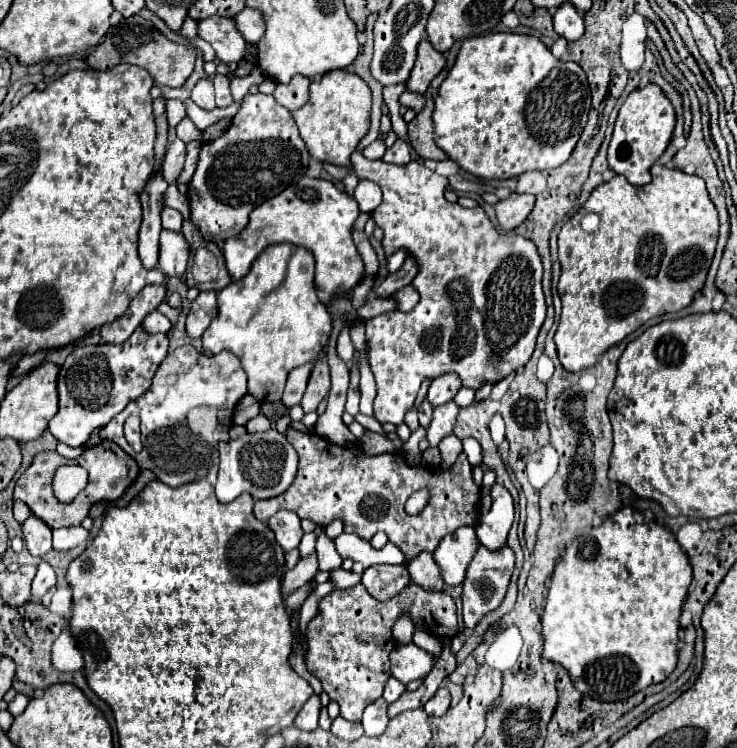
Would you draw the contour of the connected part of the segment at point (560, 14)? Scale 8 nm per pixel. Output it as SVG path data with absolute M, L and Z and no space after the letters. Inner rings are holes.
M564 3L558 7L556 15L554 15L554 31L568 39L568 41L576 41L582 37L584 33L584 19L582 15L576 11L574 5Z

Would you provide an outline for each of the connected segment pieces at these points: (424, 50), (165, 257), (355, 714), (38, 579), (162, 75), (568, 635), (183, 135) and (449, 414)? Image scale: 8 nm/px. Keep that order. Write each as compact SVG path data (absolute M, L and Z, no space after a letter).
M428 39L420 41L416 65L408 77L408 91L426 93L430 81L444 69L444 65L446 57L440 51L436 51Z
M162 231L160 235L160 259L158 269L166 277L182 277L188 265L188 243L182 233Z
M416 583L388 601L376 601L364 585L336 589L320 599L318 615L306 629L306 667L322 681L330 699L340 705L340 715L344 719L360 721L366 705L382 697L386 681L392 677L388 659L396 645L392 639L392 625L404 611L410 611L413 623L423 621L428 631L436 637L452 639L458 633L454 599L446 593L424 591Z
M42 561L42 563L38 565L38 573L36 573L34 581L32 581L32 599L36 599L36 597L44 597L46 591L48 591L50 587L54 587L54 585L56 585L56 573L54 573L54 567L52 567L50 563Z
M134 15L134 17L124 19L120 25L112 27L106 33L104 41L86 57L86 61L88 61L88 65L92 69L98 69L98 71L108 71L108 69L112 69L112 67L116 67L120 63L138 65L138 67L146 69L158 85L182 87L184 81L194 71L196 49L166 39L156 27L152 27L150 23L146 23L146 19Z
M632 507L620 509L618 513L608 517L600 527L590 529L586 535L576 537L566 547L566 555L558 561L554 575L552 575L550 589L548 589L546 607L542 613L542 637L544 637L542 657L548 661L554 661L554 663L560 663L570 673L574 687L588 697L596 697L598 701L624 701L624 699L632 697L638 691L644 691L646 687L650 687L654 683L662 683L676 669L676 663L678 663L680 615L682 615L682 605L684 605L690 581L692 581L692 567L690 567L686 551L678 545L674 533L670 529L658 525L658 523L646 523L644 517L638 511L634 511Z
M188 117L178 123L176 133L178 133L178 137L180 137L186 145L188 145L190 141L202 141L202 131L200 131Z
M448 401L444 405L434 407L432 421L430 421L428 429L426 429L426 433L428 433L426 437L428 437L430 447L436 447L442 437L452 433L454 423L456 423L456 415L458 415L458 405L454 401Z

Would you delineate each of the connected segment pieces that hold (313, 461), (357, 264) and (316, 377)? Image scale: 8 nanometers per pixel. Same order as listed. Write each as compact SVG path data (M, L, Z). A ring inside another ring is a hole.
M288 429L286 437L300 457L298 475L290 489L280 497L254 501L254 515L260 521L268 521L282 509L294 511L300 519L312 519L322 525L342 517L344 531L354 533L364 541L370 541L378 531L386 531L388 539L400 547L406 561L412 561L422 551L434 553L444 535L462 525L474 525L480 517L480 487L472 481L472 467L466 453L460 453L452 467L442 469L440 465L410 465L402 451L368 457L360 445L340 447L316 433ZM418 489L428 489L430 499L426 507L412 517L404 511L404 503Z
M302 177L280 195L264 201L250 213L246 229L224 243L224 259L232 279L242 279L252 261L270 245L292 243L310 249L316 257L316 287L336 297L352 291L364 277L364 261L352 241L352 227L360 213L354 197L338 191L326 179Z
M320 357L320 359L316 359L316 365L314 365L310 381L308 381L308 389L300 401L304 413L316 411L318 403L328 395L328 389L330 389L330 371L328 371L326 359Z

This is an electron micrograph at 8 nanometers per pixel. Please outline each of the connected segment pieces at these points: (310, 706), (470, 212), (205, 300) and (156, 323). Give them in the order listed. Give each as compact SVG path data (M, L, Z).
M312 695L306 705L300 709L294 725L300 727L302 731L308 731L308 729L316 729L318 727L318 713L320 713L320 697L318 695Z
M356 151L352 155L352 165L354 165L354 171L360 179L370 179L374 183L380 185L382 189L382 203L378 205L378 209L374 209L370 213L370 217L374 219L376 227L380 227L384 231L384 239L382 239L382 245L384 245L384 251L386 255L392 255L396 249L400 247L406 247L408 253L412 257L418 259L418 265L420 265L420 271L414 279L414 287L420 291L420 303L416 305L416 309L412 309L410 313L400 313L400 311L394 311L394 313L384 313L384 315L378 315L378 317L372 317L366 321L366 341L368 341L368 363L370 363L370 369L374 373L374 379L376 379L376 389L378 389L378 395L374 399L374 415L380 423L392 423L392 425L400 425L404 421L404 413L414 405L416 401L416 395L418 395L418 389L420 389L420 383L428 377L428 375L442 375L442 373L458 373L460 379L462 379L462 385L466 387L472 387L472 389L480 389L486 381L500 381L504 377L508 377L512 371L518 371L520 367L524 367L528 363L528 359L532 357L532 351L534 351L534 345L536 345L536 337L538 337L538 331L546 319L546 303L544 303L544 293L542 293L542 261L540 261L540 255L536 251L536 245L532 241L528 241L526 237L520 237L520 235L514 235L514 233L498 233L494 229L494 225L490 223L490 219L486 217L484 209L482 207L474 207L474 209L464 209L460 207L458 203L448 203L444 199L444 191L446 191L446 183L448 179L438 175L436 171L430 171L426 169L422 163L416 163L416 161L410 161L408 165L390 165L390 163L384 163L384 161L368 161L360 151Z
M204 291L196 297L196 301L192 303L192 309L188 313L186 319L186 331L192 339L202 337L202 333L208 329L208 325L212 323L212 319L218 313L218 305L216 305L216 293L214 291Z
M152 311L152 313L142 321L142 329L148 329L150 335L154 335L154 333L168 333L170 327L172 327L170 319L164 317L164 315L158 313L158 311Z

